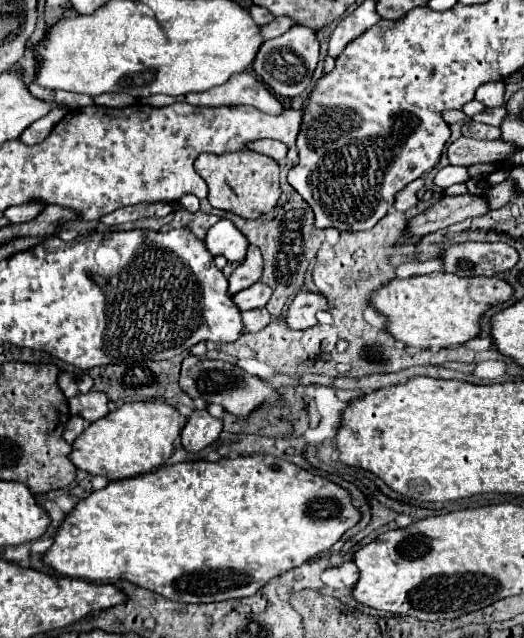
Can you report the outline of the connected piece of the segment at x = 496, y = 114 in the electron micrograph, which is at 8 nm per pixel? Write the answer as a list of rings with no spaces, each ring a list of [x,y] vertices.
[[[494,107],[494,109],[484,109],[482,113],[474,115],[472,119],[474,121],[480,121],[480,123],[486,123],[486,125],[494,125],[494,127],[500,127],[502,121],[506,117],[506,109],[504,107]]]

